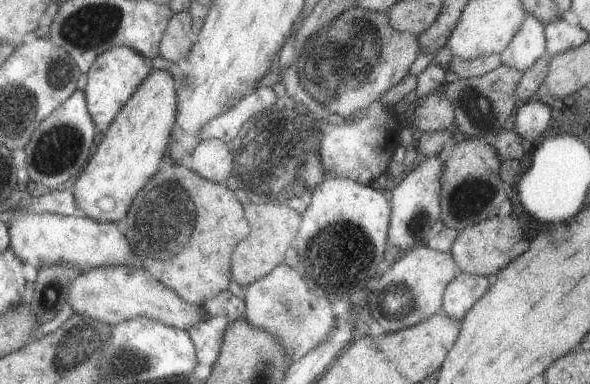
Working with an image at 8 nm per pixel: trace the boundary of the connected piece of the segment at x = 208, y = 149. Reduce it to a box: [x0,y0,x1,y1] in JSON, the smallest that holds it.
[187,140,234,182]

